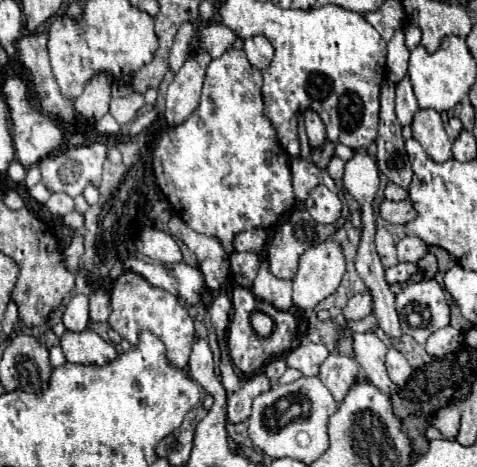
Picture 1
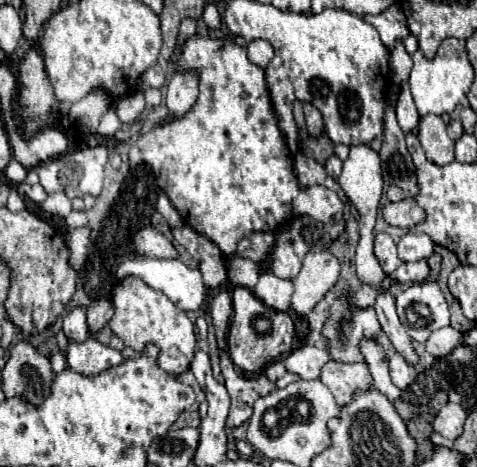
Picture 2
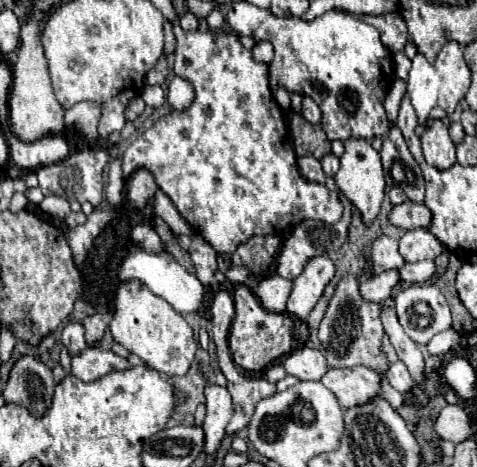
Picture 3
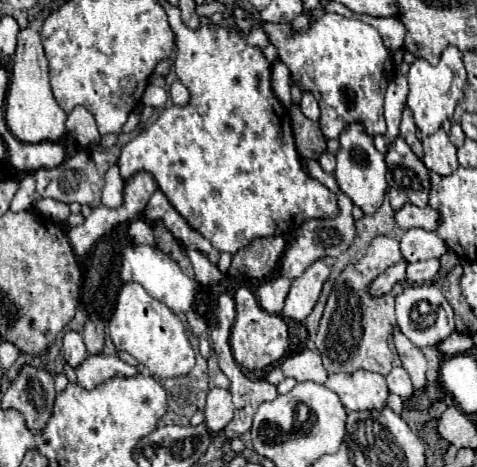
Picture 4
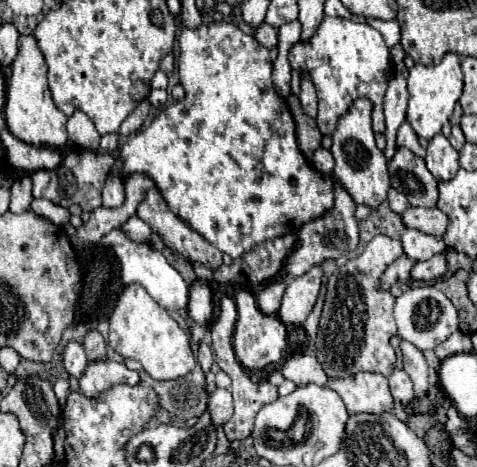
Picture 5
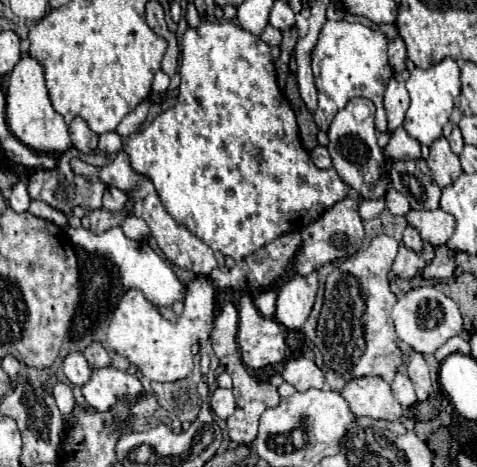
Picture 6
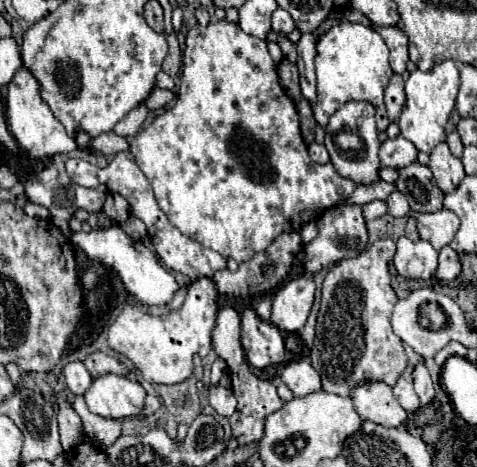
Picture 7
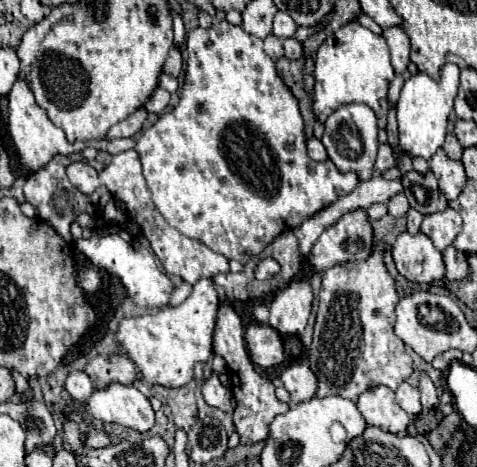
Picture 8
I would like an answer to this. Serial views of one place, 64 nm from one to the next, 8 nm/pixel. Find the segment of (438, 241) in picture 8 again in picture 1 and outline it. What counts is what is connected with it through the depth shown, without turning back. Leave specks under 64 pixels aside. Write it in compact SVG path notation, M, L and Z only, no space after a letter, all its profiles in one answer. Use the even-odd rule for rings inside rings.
M382 200L380 216L388 222L394 222L394 224L406 224L408 220L412 220L412 216L416 216L416 212L408 200L400 200L400 202Z

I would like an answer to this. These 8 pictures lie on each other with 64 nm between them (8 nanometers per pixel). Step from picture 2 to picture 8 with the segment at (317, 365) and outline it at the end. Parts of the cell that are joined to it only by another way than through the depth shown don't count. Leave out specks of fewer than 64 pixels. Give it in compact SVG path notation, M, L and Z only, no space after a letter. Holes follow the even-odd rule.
M298 362L298 364L288 366L282 372L280 380L282 380L284 388L290 392L290 402L294 402L294 404L310 400L318 390L318 378L306 362Z

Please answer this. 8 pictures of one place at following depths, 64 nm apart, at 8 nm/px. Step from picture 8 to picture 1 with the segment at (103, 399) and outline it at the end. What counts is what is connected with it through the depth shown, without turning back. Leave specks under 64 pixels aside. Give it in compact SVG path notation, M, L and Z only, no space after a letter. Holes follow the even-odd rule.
M86 328L82 332L66 330L60 338L60 346L64 350L64 356L68 362L74 364L106 364L108 360L114 360L118 354L114 346L106 340L102 340L94 330Z

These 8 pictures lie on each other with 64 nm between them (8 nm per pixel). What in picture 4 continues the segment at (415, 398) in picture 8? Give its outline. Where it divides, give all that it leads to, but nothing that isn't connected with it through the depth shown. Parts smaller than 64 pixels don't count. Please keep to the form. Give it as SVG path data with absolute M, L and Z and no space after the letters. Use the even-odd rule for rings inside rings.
M394 366L390 370L390 374L386 376L386 382L388 382L390 392L398 394L400 398L410 398L412 392L414 392L412 382L410 382L410 376L408 376L408 372L402 366Z

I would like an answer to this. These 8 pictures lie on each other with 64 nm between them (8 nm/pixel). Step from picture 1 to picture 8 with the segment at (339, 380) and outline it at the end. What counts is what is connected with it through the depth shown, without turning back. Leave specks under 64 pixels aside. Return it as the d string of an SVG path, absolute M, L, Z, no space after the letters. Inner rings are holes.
M388 386L368 388L356 402L366 424L378 426L386 432L404 432L410 424L410 416L398 406L394 392Z

